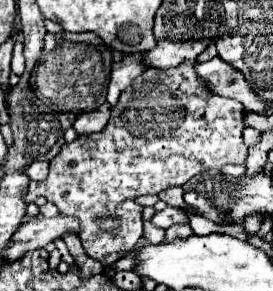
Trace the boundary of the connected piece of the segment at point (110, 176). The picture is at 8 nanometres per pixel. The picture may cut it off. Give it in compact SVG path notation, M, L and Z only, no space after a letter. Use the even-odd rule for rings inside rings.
M183 61L171 69L149 67L121 93L103 131L79 135L73 143L63 145L61 151L49 161L47 179L29 183L29 191L23 197L25 203L31 203L35 197L43 195L47 201L57 205L61 215L77 217L79 237L85 253L103 265L113 265L119 261L143 237L141 205L137 203L137 197L157 195L169 187L185 185L193 175L205 169L221 169L227 163L243 165L247 159L247 147L241 137L245 129L241 121L243 105L209 91L203 79L195 73L195 65L197 61ZM185 89L191 89L191 95L187 95ZM101 217L115 217L121 221L121 225L113 231L103 231L97 223Z

